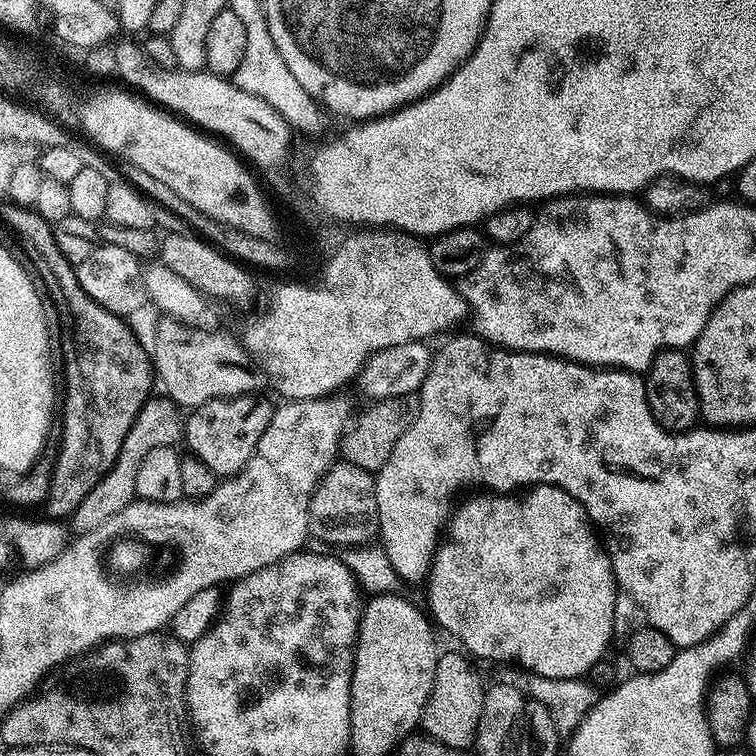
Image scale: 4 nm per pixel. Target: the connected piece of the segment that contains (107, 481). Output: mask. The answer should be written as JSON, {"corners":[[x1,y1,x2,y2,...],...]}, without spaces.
{"corners":[[164,396,151,397,144,404,138,418,135,419,134,426,130,428,126,436,126,441,122,444,122,449,119,450,114,466,99,480,94,490,83,499,78,510,72,514,70,524,75,533,83,534,94,531,110,518,116,517,126,506,132,504,137,497,138,469,142,466,146,455,158,446,173,447,177,443,176,440,181,439,182,422,177,413,179,414,177,405]]}

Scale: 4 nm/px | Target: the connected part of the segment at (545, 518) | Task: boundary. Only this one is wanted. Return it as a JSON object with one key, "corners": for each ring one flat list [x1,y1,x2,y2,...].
{"corners":[[537,484,535,486,529,487,521,496,516,496,517,494,480,494,484,496,476,496,473,500,468,500,460,509,456,512,456,517,451,517,450,527,446,532,446,539,437,547,436,554,432,562,432,570,427,583,428,587,428,608,427,611,430,613,431,619,441,624,454,639,460,640,459,647,463,649,465,653,471,654,477,661,480,660,509,660,512,664,521,664,528,672,533,672,534,675,540,676,541,681,546,680,579,680,581,678,587,677,588,671,599,662,604,656,604,651,608,648,608,643,612,640,612,631,616,628,616,600,618,604,618,589,616,587,616,575,612,569,612,563,608,557,607,551,602,543,601,537,598,535,597,529,594,527,591,520,588,519,584,505,578,503,575,498,570,494,566,494,566,490,561,488,555,488,553,484]]}

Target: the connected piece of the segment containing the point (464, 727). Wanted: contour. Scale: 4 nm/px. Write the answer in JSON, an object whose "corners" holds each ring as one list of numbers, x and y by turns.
{"corners":[[441,651,437,655,434,686,424,706,422,728,432,739,446,746,468,750,476,742,478,718,482,718,486,684,480,681,480,676,476,673,477,665,463,651,455,651]]}

